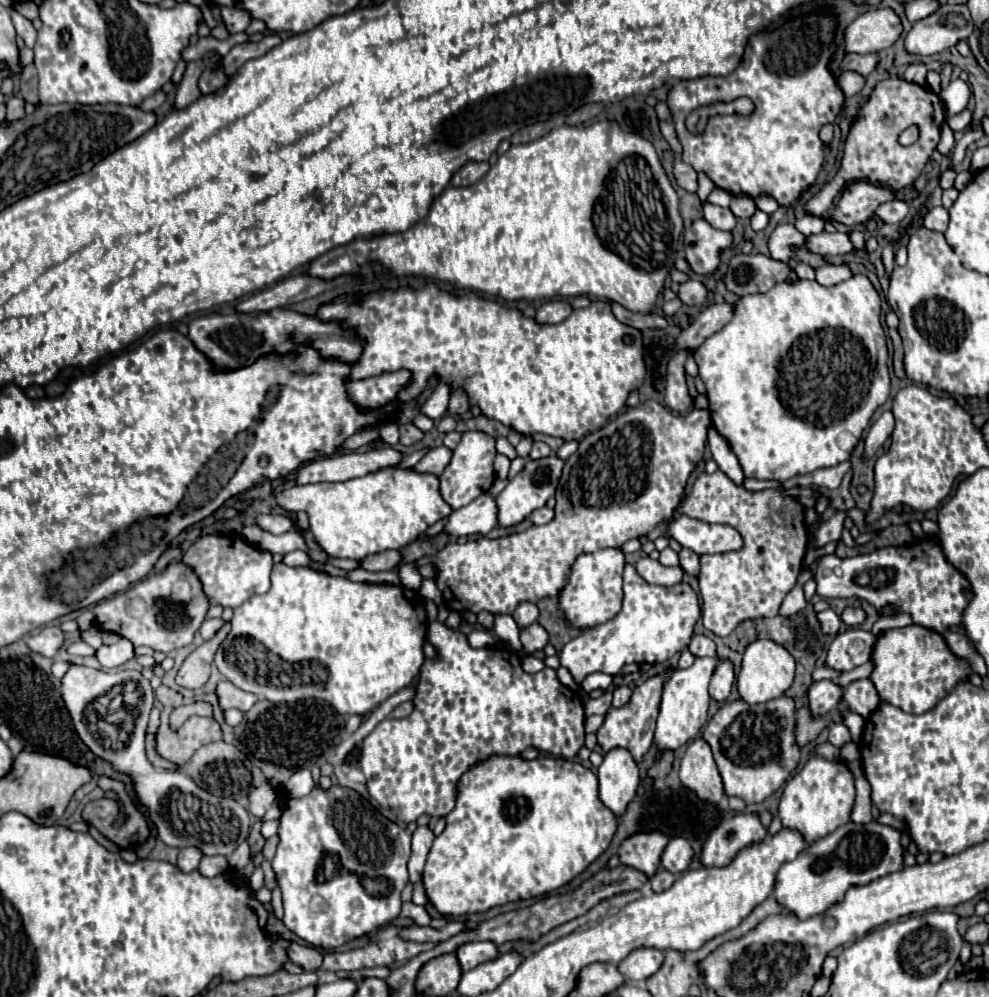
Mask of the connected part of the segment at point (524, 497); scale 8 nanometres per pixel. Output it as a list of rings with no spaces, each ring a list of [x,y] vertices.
[[[550,455],[550,457],[542,457],[542,459],[528,459],[524,469],[506,485],[506,489],[496,497],[498,503],[498,523],[504,527],[516,525],[522,519],[526,519],[534,509],[540,509],[546,505],[546,501],[554,495],[560,473],[562,473],[562,465],[564,461],[558,455]]]

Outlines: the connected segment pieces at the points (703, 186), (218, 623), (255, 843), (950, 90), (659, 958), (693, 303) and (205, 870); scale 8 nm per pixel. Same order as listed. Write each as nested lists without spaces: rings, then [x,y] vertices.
[[[700,173],[700,177],[698,177],[698,197],[702,199],[702,203],[708,199],[708,195],[710,195],[710,191],[714,189],[714,183],[704,175],[704,173]]]
[[[208,619],[208,621],[204,621],[202,627],[200,627],[200,635],[202,635],[202,639],[204,639],[204,641],[212,639],[214,633],[216,633],[222,625],[224,625],[222,619]]]
[[[262,821],[254,823],[254,827],[252,827],[252,831],[250,831],[250,849],[252,849],[252,853],[256,853],[256,851],[260,851],[260,849],[264,847],[264,841],[266,841],[266,839],[262,837],[260,829],[262,829]]]
[[[952,79],[950,85],[944,89],[944,93],[940,93],[940,99],[944,101],[948,117],[964,111],[968,97],[970,97],[970,89],[968,89],[966,81],[962,81],[962,79]]]
[[[640,947],[618,963],[618,971],[630,981],[644,981],[660,969],[662,961],[664,961],[662,951],[654,947]]]
[[[688,279],[688,281],[684,281],[684,283],[680,285],[678,297],[680,297],[682,303],[686,303],[686,305],[690,305],[690,307],[700,307],[700,305],[704,305],[704,301],[706,301],[706,287],[704,287],[700,281]]]
[[[204,855],[200,861],[200,867],[198,867],[198,871],[206,877],[216,877],[216,875],[220,875],[220,871],[226,871],[226,869],[228,869],[228,859],[222,855],[214,855],[214,857]]]

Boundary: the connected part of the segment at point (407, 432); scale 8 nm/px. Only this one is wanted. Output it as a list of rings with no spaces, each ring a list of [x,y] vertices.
[[[412,423],[400,424],[399,434],[400,443],[404,446],[410,446],[412,443],[416,443],[416,441],[420,441],[424,437],[424,433],[418,427],[414,427]]]

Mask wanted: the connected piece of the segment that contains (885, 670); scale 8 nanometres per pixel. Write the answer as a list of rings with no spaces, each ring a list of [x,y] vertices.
[[[914,623],[902,629],[888,629],[880,633],[874,643],[872,663],[874,671],[870,681],[874,683],[880,701],[900,707],[904,713],[916,715],[934,709],[940,699],[944,699],[958,683],[968,681],[972,675],[970,663],[952,653],[940,633]]]

